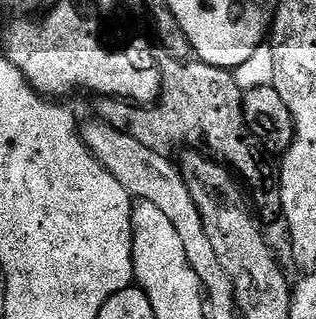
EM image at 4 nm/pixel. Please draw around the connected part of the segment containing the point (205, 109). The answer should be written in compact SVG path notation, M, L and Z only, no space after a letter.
M167 53L161 56L160 66L162 93L156 105L149 109L139 109L124 99L98 97L93 100L94 111L98 114L95 116L116 129L116 133L128 133L140 141L140 145L159 151L164 156L169 156L170 151L178 153L183 149L197 148L199 135L210 146L208 151L213 158L233 169L239 176L242 174L247 185L258 190L254 199L266 207L256 211L257 218L263 224L279 222L282 214L280 179L275 168L273 171L265 159L267 156L262 144L248 129L242 104L244 92L240 85L236 85L233 70L201 61L174 59Z

